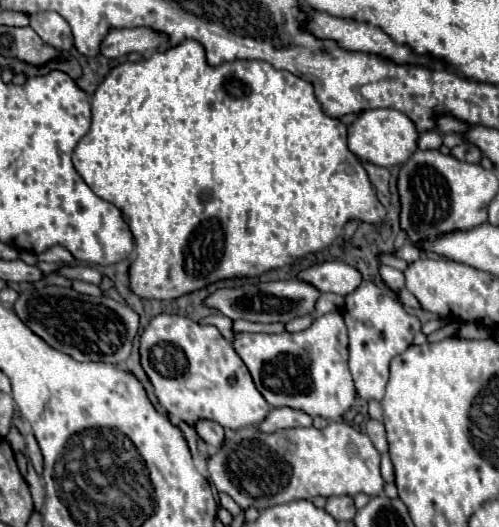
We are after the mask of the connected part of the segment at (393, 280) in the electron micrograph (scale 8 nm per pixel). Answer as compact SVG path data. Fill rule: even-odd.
M381 264L381 266L379 266L379 274L381 274L383 282L385 282L391 290L397 292L405 287L405 276L403 276L401 270Z

